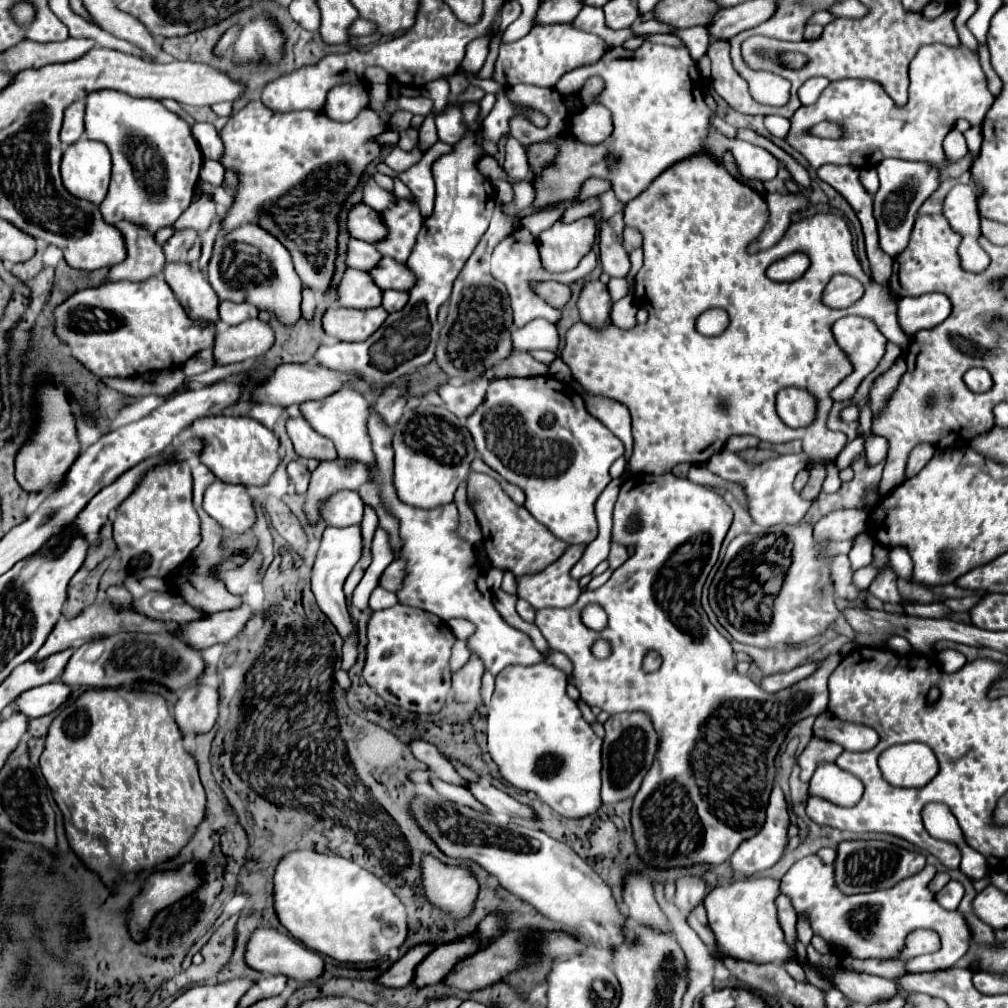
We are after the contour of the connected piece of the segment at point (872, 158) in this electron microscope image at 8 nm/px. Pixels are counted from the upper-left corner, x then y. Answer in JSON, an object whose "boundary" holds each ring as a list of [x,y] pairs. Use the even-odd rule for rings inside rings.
{"boundary":[[[940,44],[922,46],[910,62],[908,104],[896,106],[886,90],[874,80],[836,80],[826,86],[816,104],[800,106],[800,110],[792,116],[792,128],[786,140],[814,168],[820,168],[822,164],[874,168],[884,158],[900,158],[910,162],[926,162],[940,170],[942,180],[948,180],[960,176],[962,172],[968,172],[974,156],[946,160],[942,148],[944,136],[954,128],[954,122],[958,118],[966,118],[968,122],[982,122],[992,102],[994,96],[986,88],[986,76],[976,54],[972,54],[964,46],[960,46],[960,50]],[[824,120],[842,126],[844,136],[830,140],[810,138],[808,134],[804,134],[810,126]]]}

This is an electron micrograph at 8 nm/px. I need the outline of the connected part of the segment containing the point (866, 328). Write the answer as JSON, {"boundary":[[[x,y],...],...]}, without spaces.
{"boundary":[[[846,316],[846,318],[840,318],[834,326],[832,326],[832,334],[836,338],[836,344],[842,348],[842,352],[848,356],[850,364],[852,364],[852,372],[832,390],[832,398],[834,400],[846,400],[850,398],[860,380],[872,372],[876,368],[876,364],[880,362],[880,358],[884,356],[884,348],[886,348],[886,338],[882,336],[882,332],[876,328],[876,324],[868,318],[860,318],[860,316]]]}

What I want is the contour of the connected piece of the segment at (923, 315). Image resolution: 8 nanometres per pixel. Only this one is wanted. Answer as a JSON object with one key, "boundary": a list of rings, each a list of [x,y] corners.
{"boundary":[[[924,294],[920,298],[898,300],[898,322],[908,338],[912,338],[920,330],[934,328],[948,316],[950,300],[944,294]]]}

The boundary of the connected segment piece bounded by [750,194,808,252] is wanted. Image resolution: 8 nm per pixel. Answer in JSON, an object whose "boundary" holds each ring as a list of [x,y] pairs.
{"boundary":[[[766,194],[764,198],[770,210],[770,222],[764,228],[764,232],[750,244],[750,252],[758,252],[774,246],[788,228],[790,214],[794,214],[796,210],[808,204],[808,198],[802,194]]]}

